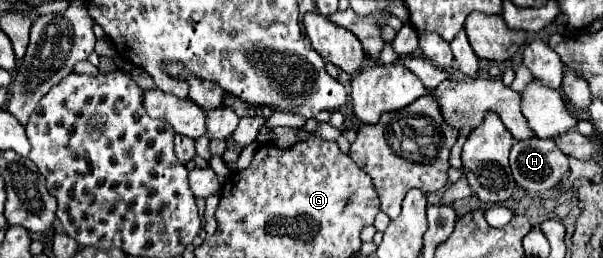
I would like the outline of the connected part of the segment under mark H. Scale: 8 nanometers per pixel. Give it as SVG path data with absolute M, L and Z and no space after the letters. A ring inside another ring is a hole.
M540 138L514 142L510 150L510 170L516 184L530 192L554 188L568 172L568 156L556 144Z

